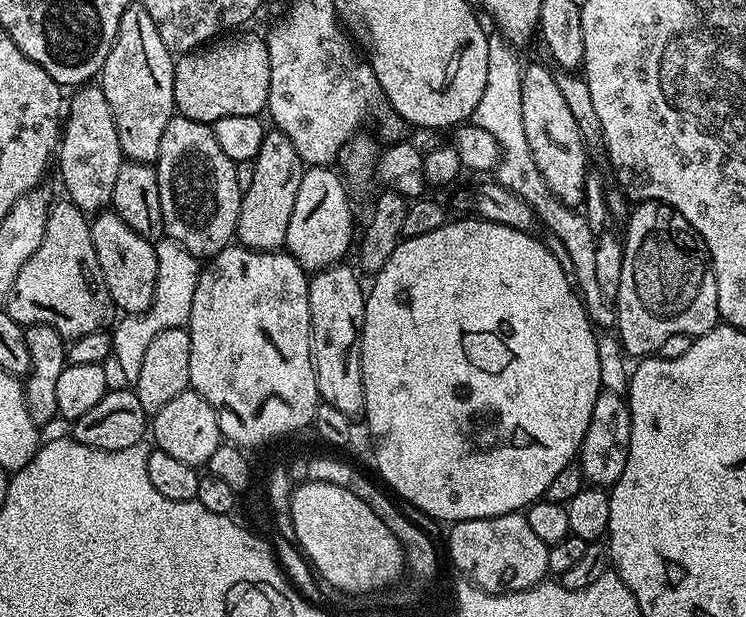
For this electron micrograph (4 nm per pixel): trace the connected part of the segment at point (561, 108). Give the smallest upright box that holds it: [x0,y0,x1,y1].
[522,62,590,206]

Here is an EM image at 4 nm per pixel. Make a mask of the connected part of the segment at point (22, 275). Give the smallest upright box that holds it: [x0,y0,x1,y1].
[6,198,114,342]

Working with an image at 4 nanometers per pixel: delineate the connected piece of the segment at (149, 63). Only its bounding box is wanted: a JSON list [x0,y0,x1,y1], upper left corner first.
[98,2,176,165]

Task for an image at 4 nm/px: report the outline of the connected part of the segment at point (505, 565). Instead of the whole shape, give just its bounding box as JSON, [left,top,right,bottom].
[448,512,549,596]

